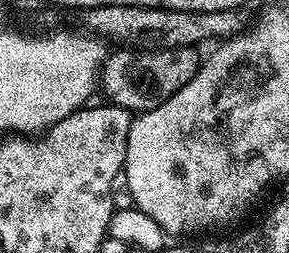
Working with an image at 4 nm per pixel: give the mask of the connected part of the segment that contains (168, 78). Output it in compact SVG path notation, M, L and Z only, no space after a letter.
M193 47L161 49L160 51L132 51L115 49L104 58L101 68L101 89L116 107L123 107L132 113L157 109L161 101L169 101L177 89L189 85L199 71L200 52Z

